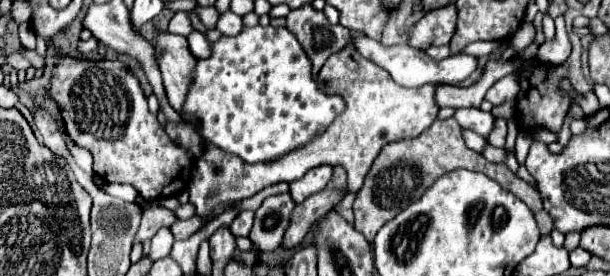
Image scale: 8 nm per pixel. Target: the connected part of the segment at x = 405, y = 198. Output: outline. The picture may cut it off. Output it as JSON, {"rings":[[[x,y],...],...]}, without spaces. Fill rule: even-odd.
{"rings":[[[451,117],[451,119],[445,119],[445,121],[437,119],[431,127],[427,127],[415,139],[393,141],[393,143],[387,143],[381,149],[381,153],[377,155],[369,173],[365,175],[365,183],[359,189],[359,193],[355,197],[355,203],[353,203],[355,229],[359,233],[363,233],[365,239],[371,243],[375,233],[387,221],[391,221],[399,211],[403,211],[413,201],[417,201],[433,185],[433,181],[437,181],[441,175],[445,175],[449,171],[455,171],[455,169],[469,169],[469,171],[485,173],[489,179],[497,181],[503,189],[507,189],[509,193],[515,193],[515,197],[519,197],[533,213],[543,209],[539,191],[533,189],[523,179],[519,179],[517,175],[513,175],[507,165],[503,165],[503,163],[493,165],[493,163],[485,161],[483,155],[467,149],[465,141],[463,141],[463,135],[461,135],[461,127]]]}

